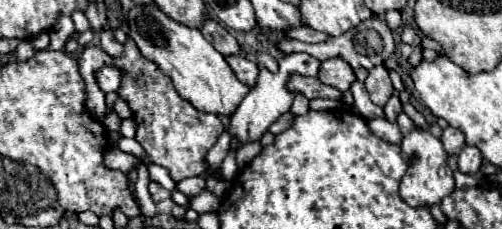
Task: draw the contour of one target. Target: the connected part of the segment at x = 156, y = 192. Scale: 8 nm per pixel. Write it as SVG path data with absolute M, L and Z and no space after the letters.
M149 182L149 192L151 192L151 198L153 198L155 204L161 202L161 200L165 200L165 198L171 198L171 192L165 190L163 186L159 186L157 182Z

